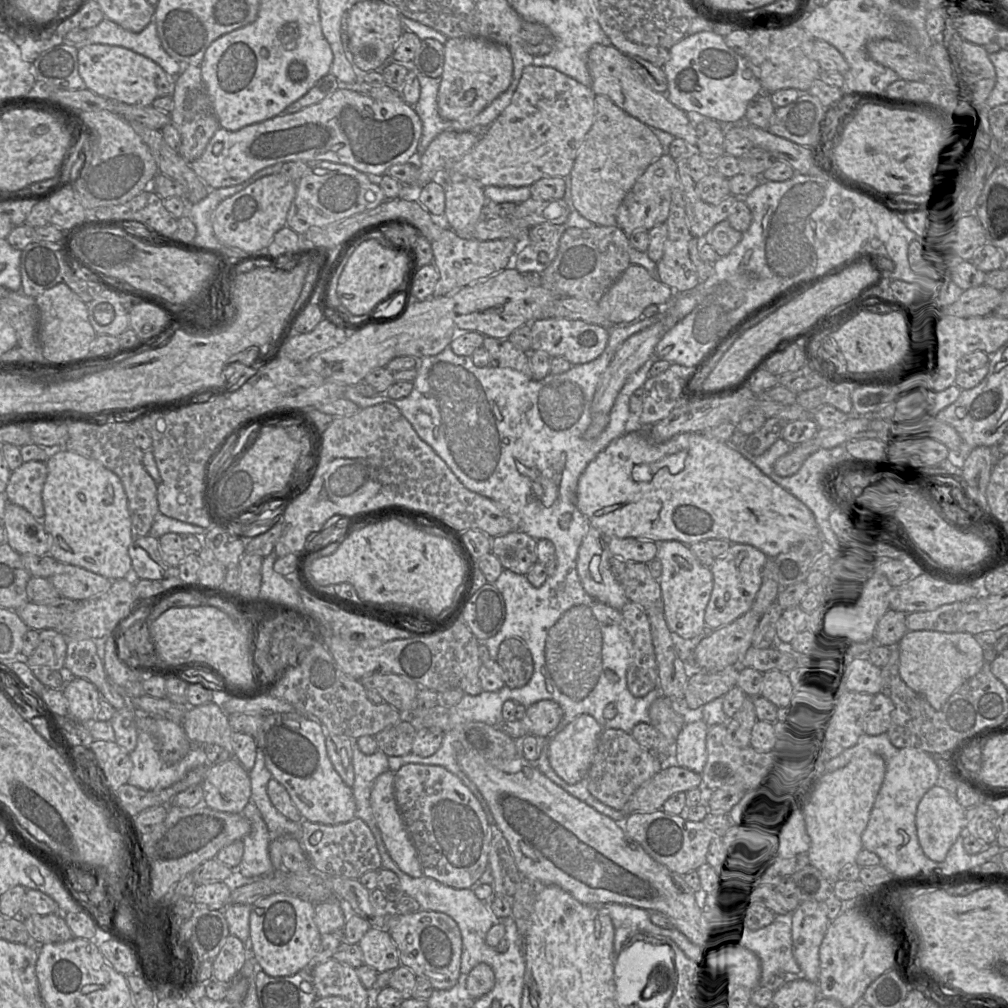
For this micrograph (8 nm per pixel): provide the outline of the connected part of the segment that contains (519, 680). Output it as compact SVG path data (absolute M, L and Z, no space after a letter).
M519 638L505 639L499 646L496 662L509 688L520 688L531 678L534 663L530 650Z

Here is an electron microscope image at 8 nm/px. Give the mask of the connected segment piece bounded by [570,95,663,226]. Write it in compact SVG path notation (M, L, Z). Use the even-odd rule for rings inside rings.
M604 95L595 97L595 119L570 172L572 207L597 226L617 226L616 213L626 194L646 169L663 155L652 129L620 109Z

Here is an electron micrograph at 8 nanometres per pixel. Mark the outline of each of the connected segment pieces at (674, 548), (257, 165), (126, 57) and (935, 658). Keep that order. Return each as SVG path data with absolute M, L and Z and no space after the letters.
M677 540L655 543L658 543L657 558L662 565L659 584L666 623L673 634L698 640L705 633L705 611L713 590L712 572L697 560L688 545Z
M338 88L319 103L293 114L278 115L247 125L238 131L228 131L219 127L203 154L191 162L190 167L210 189L241 184L261 169L288 161L330 161L349 165L364 174L382 176L391 166L413 161L417 157L421 134L421 119L414 107L403 100L401 94L393 98L377 100L354 90Z
M83 43L78 46L77 58L84 86L99 96L134 106L151 106L156 98L173 95L175 83L162 67L127 48Z
M907 631L898 643L899 675L913 691L924 695L929 704L940 710L949 697L967 680L975 676L984 664L981 645L967 632Z

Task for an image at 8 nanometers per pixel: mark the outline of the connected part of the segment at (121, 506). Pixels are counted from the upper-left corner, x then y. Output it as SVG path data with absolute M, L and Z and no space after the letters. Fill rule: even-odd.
M66 449L50 451L46 466L42 502L43 526L50 536L49 554L58 562L84 568L109 580L131 576L131 517L120 478L98 461Z

